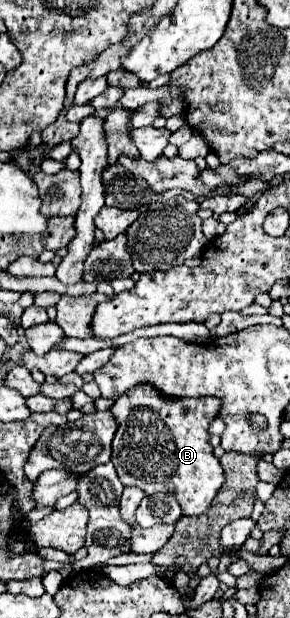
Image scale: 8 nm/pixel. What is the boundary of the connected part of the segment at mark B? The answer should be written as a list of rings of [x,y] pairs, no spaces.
[[[136,386],[128,390],[122,398],[112,406],[112,414],[118,420],[118,430],[112,442],[112,462],[116,466],[116,474],[124,486],[138,486],[148,496],[156,492],[170,492],[182,506],[184,516],[198,516],[206,512],[224,484],[224,472],[218,458],[212,454],[212,446],[208,444],[208,426],[220,410],[218,398],[164,398],[152,386]]]

